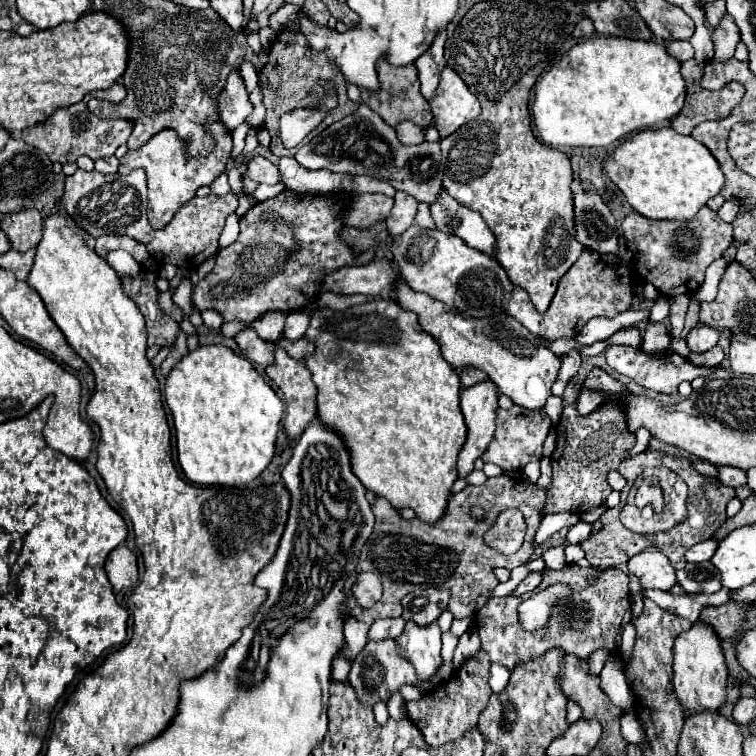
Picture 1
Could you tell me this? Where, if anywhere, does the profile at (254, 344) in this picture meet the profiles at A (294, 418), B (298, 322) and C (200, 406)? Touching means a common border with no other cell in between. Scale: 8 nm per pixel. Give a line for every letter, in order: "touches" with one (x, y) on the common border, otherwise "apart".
A: touches (272, 355)
B: apart
C: touches (245, 356)

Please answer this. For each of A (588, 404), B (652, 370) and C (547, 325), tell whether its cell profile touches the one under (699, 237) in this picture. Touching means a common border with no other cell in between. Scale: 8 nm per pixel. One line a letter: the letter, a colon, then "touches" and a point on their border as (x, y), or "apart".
A: apart
B: apart
C: touches (630, 251)

